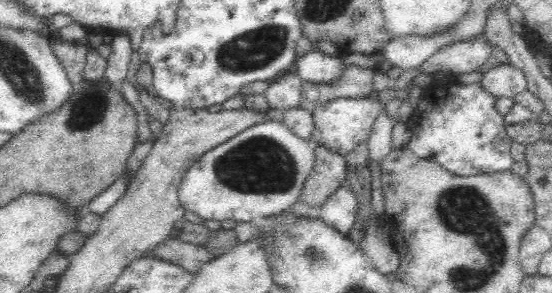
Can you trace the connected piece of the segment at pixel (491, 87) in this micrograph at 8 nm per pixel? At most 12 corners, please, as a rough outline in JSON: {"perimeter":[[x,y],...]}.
{"perimeter":[[504,63],[487,70],[479,84],[496,98],[526,91],[523,72]]}

